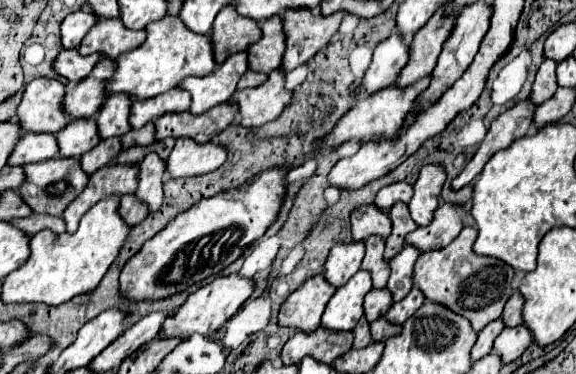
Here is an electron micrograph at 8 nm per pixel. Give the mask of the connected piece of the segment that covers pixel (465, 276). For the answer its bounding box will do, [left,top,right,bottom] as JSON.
[412,227,514,333]

